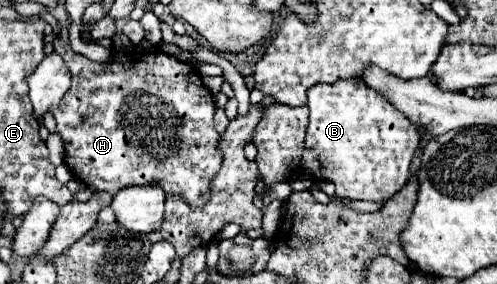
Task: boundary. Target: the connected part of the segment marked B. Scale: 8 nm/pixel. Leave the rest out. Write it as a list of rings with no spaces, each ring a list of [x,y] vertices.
[[[348,78],[308,90],[310,126],[302,168],[316,180],[332,180],[338,198],[386,202],[406,184],[410,162],[420,146],[420,128],[362,80]]]

